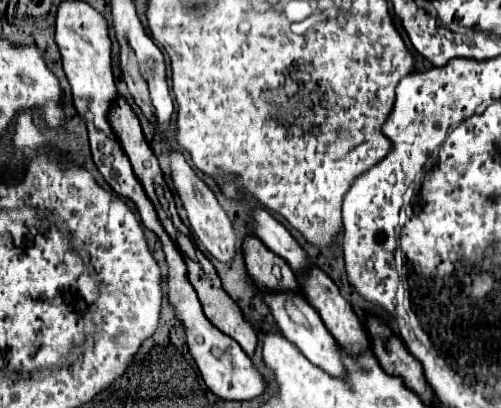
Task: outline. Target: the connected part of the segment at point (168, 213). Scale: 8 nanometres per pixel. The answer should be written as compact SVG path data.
M119 95L117 101L113 103L113 109L109 111L109 123L111 123L111 127L113 127L115 135L117 135L117 139L119 139L121 147L123 147L123 151L127 153L127 157L129 157L129 161L131 161L131 167L133 167L137 179L141 181L141 185L143 185L147 197L153 201L155 211L157 211L157 215L159 215L159 219L161 219L165 231L173 237L174 241L178 233L190 236L189 229L183 225L183 221L181 221L179 215L177 215L177 209L175 209L175 197L173 197L169 185L167 185L165 179L163 179L163 173L161 173L161 169L159 169L159 161L157 161L157 157L153 155L153 151L149 149L149 145L147 145L147 141L145 141L145 137L143 137L139 119L137 119L135 111L131 109L131 105L129 105L121 95Z

